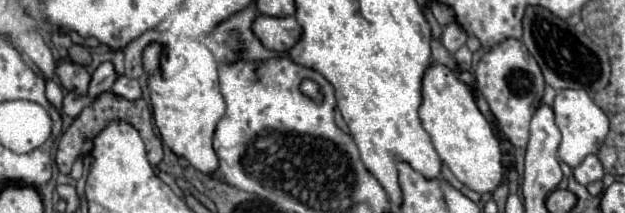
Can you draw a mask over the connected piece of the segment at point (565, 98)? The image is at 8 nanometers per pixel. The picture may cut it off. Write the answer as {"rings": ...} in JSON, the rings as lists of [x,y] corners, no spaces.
{"rings":[[[559,90],[553,102],[553,112],[555,112],[555,124],[563,134],[559,146],[559,158],[565,164],[575,168],[583,162],[585,156],[599,152],[599,146],[605,142],[605,136],[609,132],[609,120],[605,112],[593,104],[593,100],[585,90]]]}

